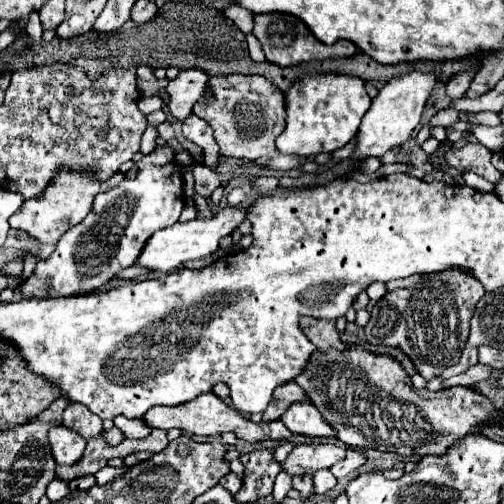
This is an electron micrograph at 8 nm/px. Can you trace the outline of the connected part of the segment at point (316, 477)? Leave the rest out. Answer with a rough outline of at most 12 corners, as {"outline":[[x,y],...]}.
{"outline":[[329,469],[313,473],[315,493],[325,495],[337,479]]}

